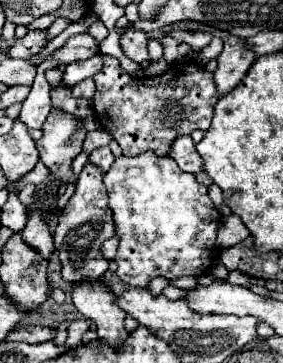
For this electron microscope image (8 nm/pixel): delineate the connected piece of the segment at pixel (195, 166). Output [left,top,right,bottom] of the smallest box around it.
[170,136,204,174]

